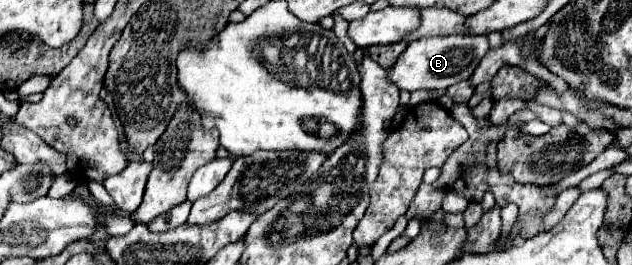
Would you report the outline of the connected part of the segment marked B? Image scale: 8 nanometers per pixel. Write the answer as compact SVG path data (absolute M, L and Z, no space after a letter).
M447 35L447 37L425 37L407 45L399 61L389 69L389 79L407 91L415 89L447 89L459 81L465 81L477 69L477 63L489 51L485 35Z

